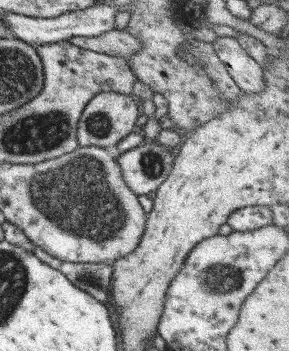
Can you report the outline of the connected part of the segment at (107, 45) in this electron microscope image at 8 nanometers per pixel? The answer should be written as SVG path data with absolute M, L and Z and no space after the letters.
M123 30L106 31L101 35L92 37L72 37L68 41L75 47L87 51L124 59L133 55L133 53L137 53L139 49L139 40L136 40L135 37L130 36Z

